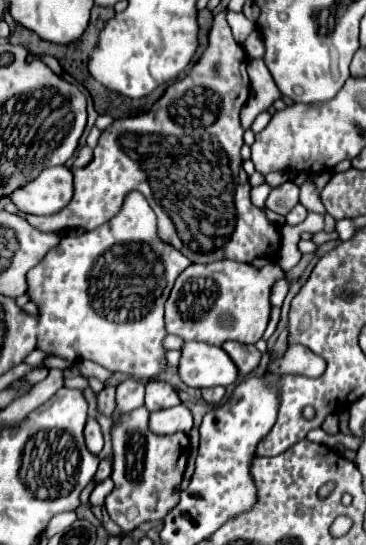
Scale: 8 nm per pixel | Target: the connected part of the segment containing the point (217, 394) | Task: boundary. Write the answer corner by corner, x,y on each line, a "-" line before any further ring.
204,388
202,390
202,398
204,398
204,402
208,402
208,404
212,404
212,406
216,406
216,404
220,404
222,402
222,398
224,398
224,394
226,394
226,388

